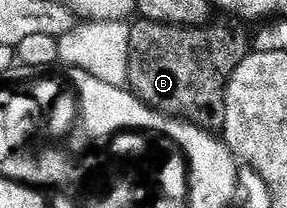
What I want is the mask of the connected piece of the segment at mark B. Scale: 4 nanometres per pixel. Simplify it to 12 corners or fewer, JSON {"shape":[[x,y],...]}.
{"shape":[[138,19],[128,87],[147,107],[224,129],[251,36]]}

